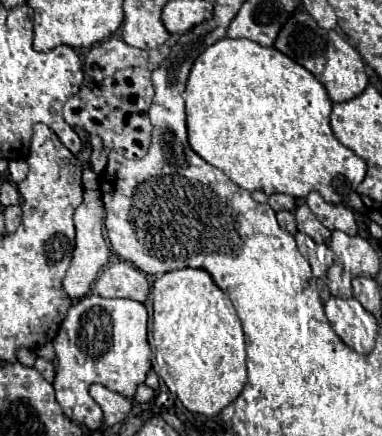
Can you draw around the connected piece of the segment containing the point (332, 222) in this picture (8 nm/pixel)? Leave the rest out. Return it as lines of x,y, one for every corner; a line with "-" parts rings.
316,192
308,194
306,198
308,208
312,214
328,228
328,230
342,230
346,234
356,236
356,220
352,210
348,210
344,204
328,204
324,198

